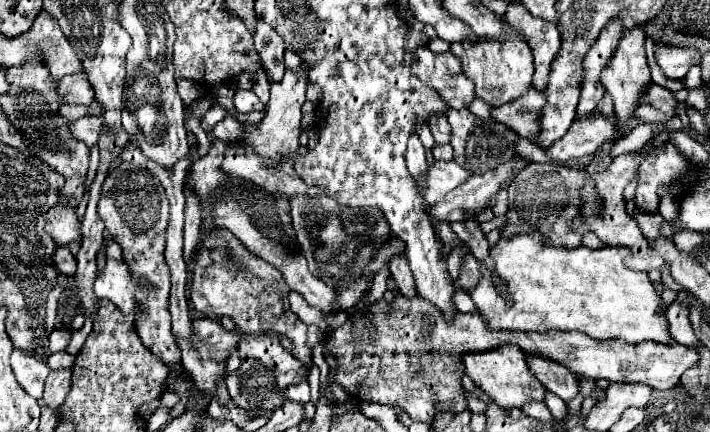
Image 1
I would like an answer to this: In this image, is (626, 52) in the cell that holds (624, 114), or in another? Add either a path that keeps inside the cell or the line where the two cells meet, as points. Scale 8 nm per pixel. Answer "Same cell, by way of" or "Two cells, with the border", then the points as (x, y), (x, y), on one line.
Same cell, by way of (617, 89)

